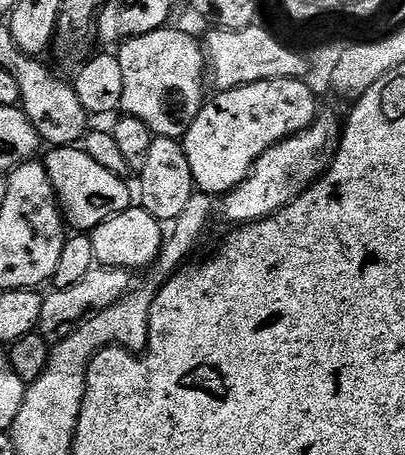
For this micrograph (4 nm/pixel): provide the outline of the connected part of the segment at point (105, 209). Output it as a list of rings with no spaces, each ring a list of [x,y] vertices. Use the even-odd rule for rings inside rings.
[[[69,146],[67,148],[53,147],[48,157],[42,160],[45,170],[50,174],[50,182],[56,191],[56,202],[67,223],[73,229],[80,230],[84,220],[99,222],[108,219],[116,212],[126,210],[130,206],[128,188],[125,177],[110,174],[84,152],[83,147]]]

